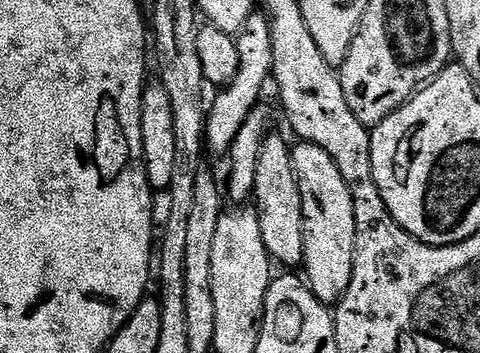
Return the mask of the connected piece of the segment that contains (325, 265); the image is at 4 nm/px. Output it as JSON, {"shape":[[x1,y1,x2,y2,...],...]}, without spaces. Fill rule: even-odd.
{"shape":[[297,143,292,148,292,165,302,190,304,211,304,262,302,276,322,303,335,306,346,294,354,270,354,202,334,158,322,146]]}

